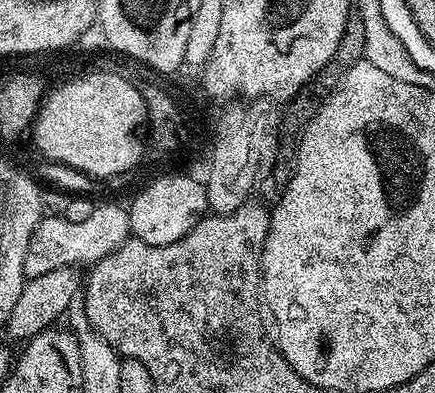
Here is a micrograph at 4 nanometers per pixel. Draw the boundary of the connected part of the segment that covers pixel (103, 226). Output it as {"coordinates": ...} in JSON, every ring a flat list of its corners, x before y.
{"coordinates":[[95,204,92,215,88,219,70,221,65,215,58,217,43,216,34,234,30,237,28,251,24,255,23,274,27,278,48,275,48,271,56,271,60,267,92,267,104,255,116,251,131,236,130,214,118,205]]}

